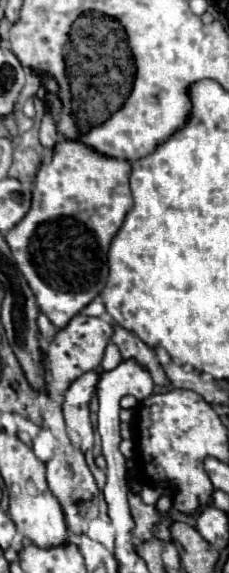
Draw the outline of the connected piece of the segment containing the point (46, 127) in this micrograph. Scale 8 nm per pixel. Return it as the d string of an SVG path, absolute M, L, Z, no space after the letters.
M46 114L46 118L42 120L40 124L40 144L46 148L46 150L52 150L56 144L58 144L58 132L56 132L56 126L54 126L54 120Z

